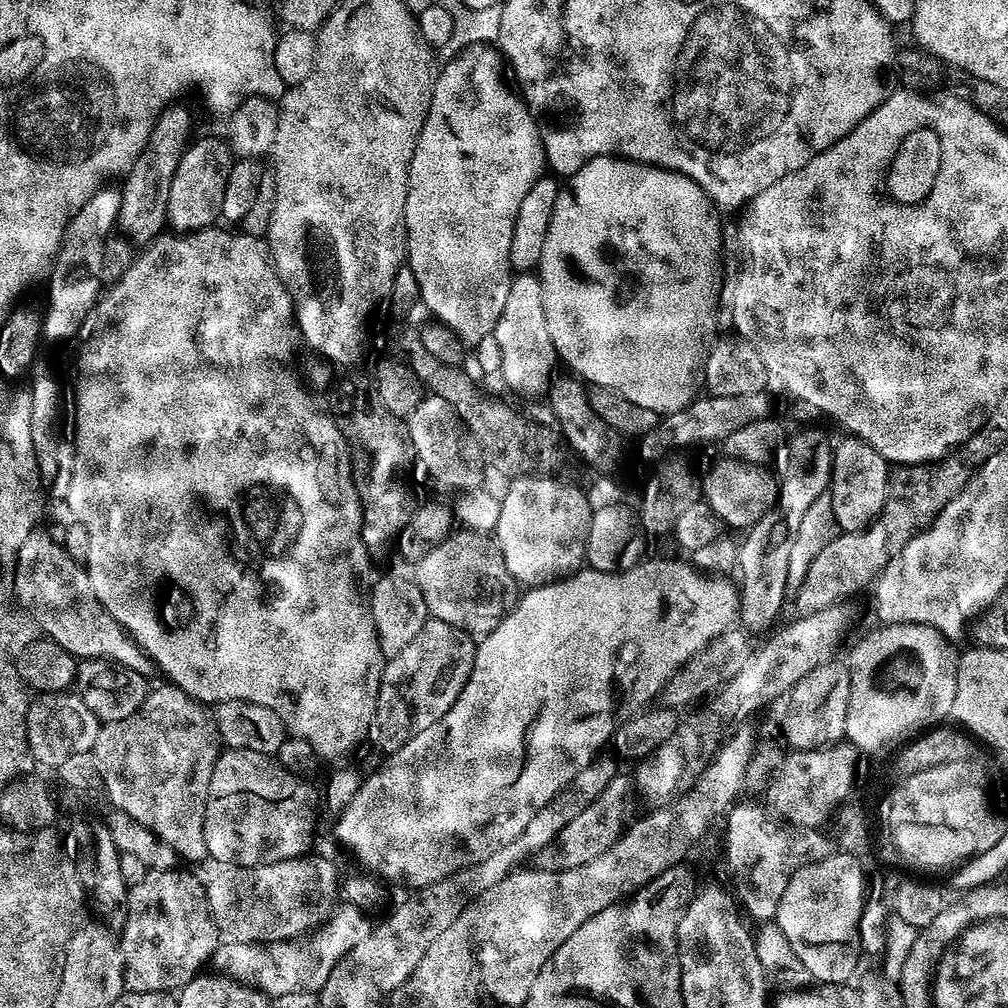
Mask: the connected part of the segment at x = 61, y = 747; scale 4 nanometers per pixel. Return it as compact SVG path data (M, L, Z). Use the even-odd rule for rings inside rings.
M71 691L39 693L35 698L29 699L24 719L28 748L41 769L44 767L58 770L62 762L66 762L66 758L92 751L101 723L90 710L90 706L82 702L79 694Z

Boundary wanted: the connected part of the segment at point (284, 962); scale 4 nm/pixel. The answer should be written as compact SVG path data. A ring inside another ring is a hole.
M337 903L331 916L318 928L296 937L295 940L280 940L274 944L234 944L224 942L217 947L214 964L219 971L241 983L253 986L269 998L282 994L302 994L303 992L320 993L330 978L330 970L358 942L369 937L373 921L368 921L369 913L363 908Z

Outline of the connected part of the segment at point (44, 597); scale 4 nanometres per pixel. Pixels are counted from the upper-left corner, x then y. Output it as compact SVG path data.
M37 528L26 536L25 542L15 560L13 599L19 609L31 620L31 623L47 639L54 641L70 653L77 661L105 660L117 667L126 668L131 672L140 673L145 678L155 673L155 664L131 639L117 620L97 600L97 594L90 583L88 569L68 552L63 544L58 544L50 538L47 529Z

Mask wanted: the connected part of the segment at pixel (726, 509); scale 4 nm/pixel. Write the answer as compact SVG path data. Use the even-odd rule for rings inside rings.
M720 458L720 461L705 474L704 480L702 476L702 500L708 504L721 525L728 527L729 524L732 528L747 530L777 503L778 488L773 473L767 467Z

